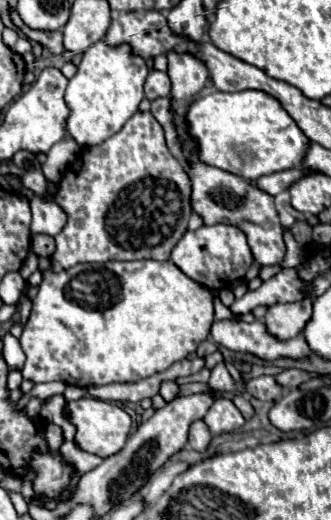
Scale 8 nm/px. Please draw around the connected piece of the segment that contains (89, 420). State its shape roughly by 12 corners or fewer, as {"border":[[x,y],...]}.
{"border":[[90,396],[66,402],[78,448],[108,458],[128,438],[130,416]]}

